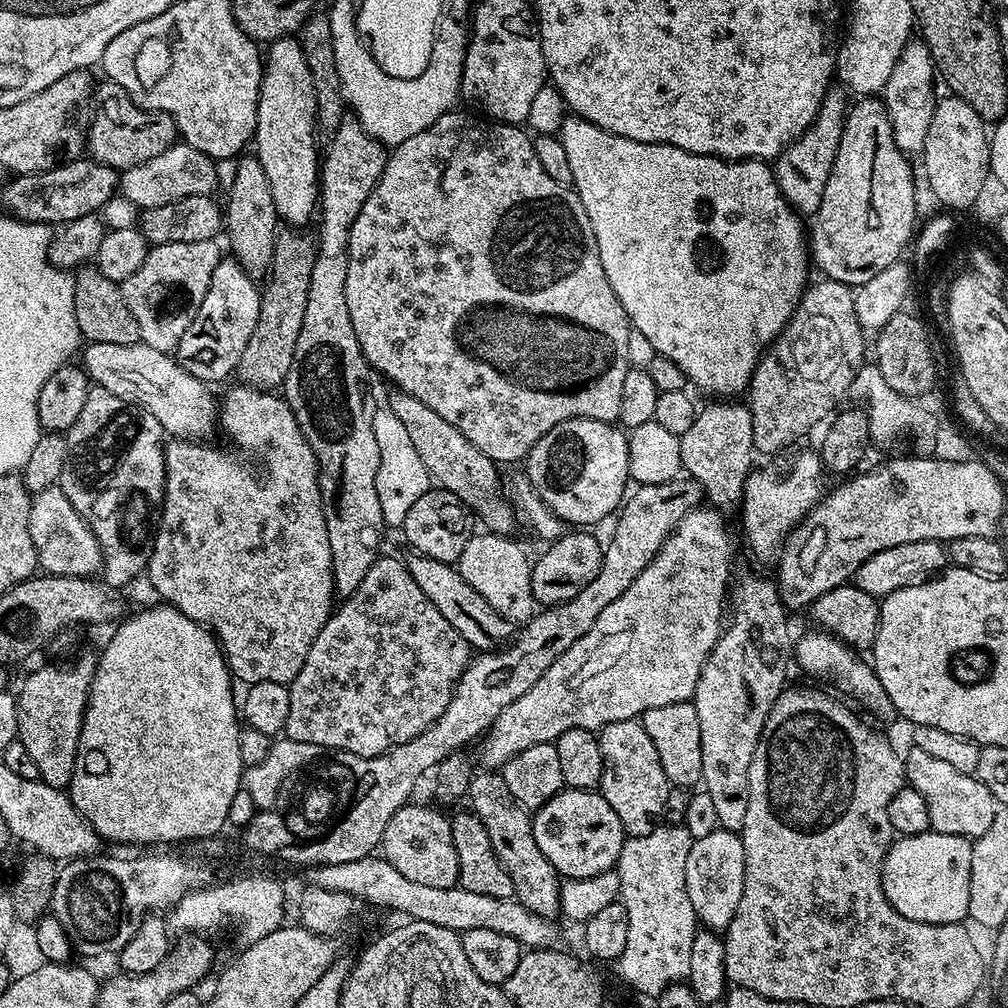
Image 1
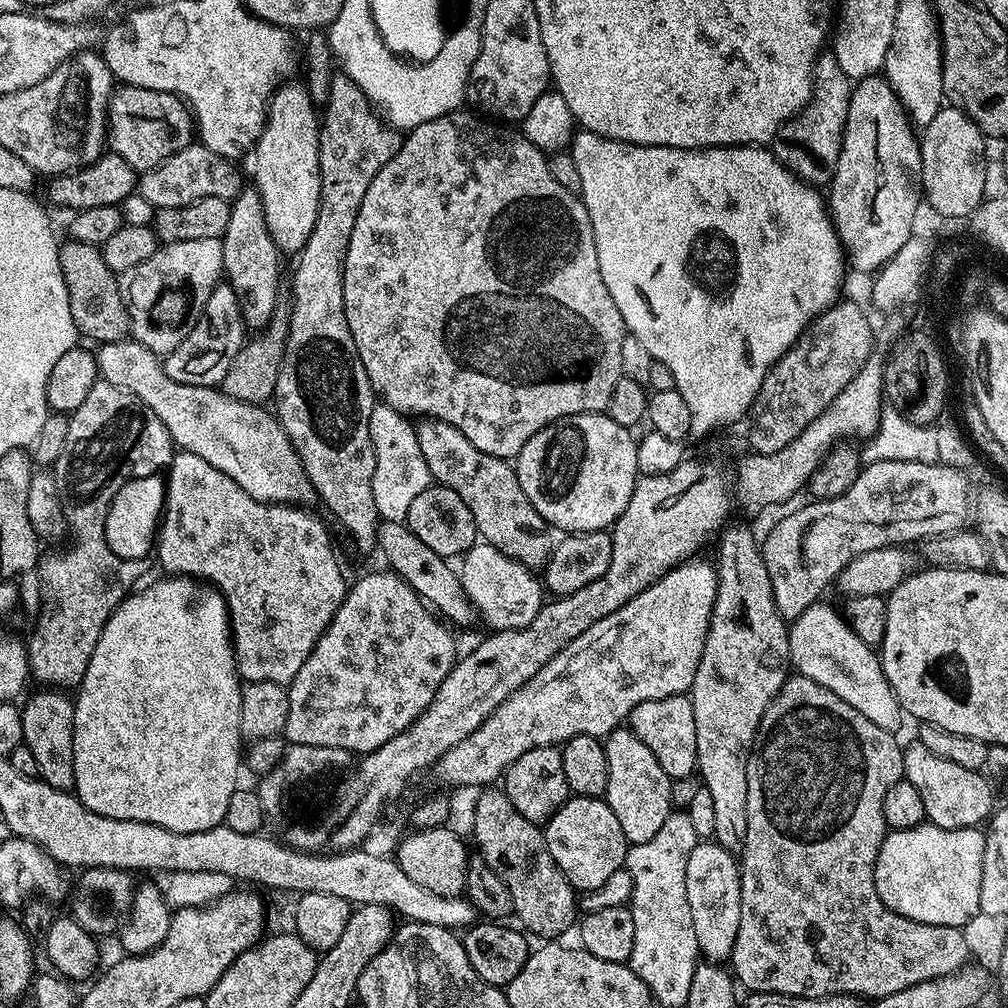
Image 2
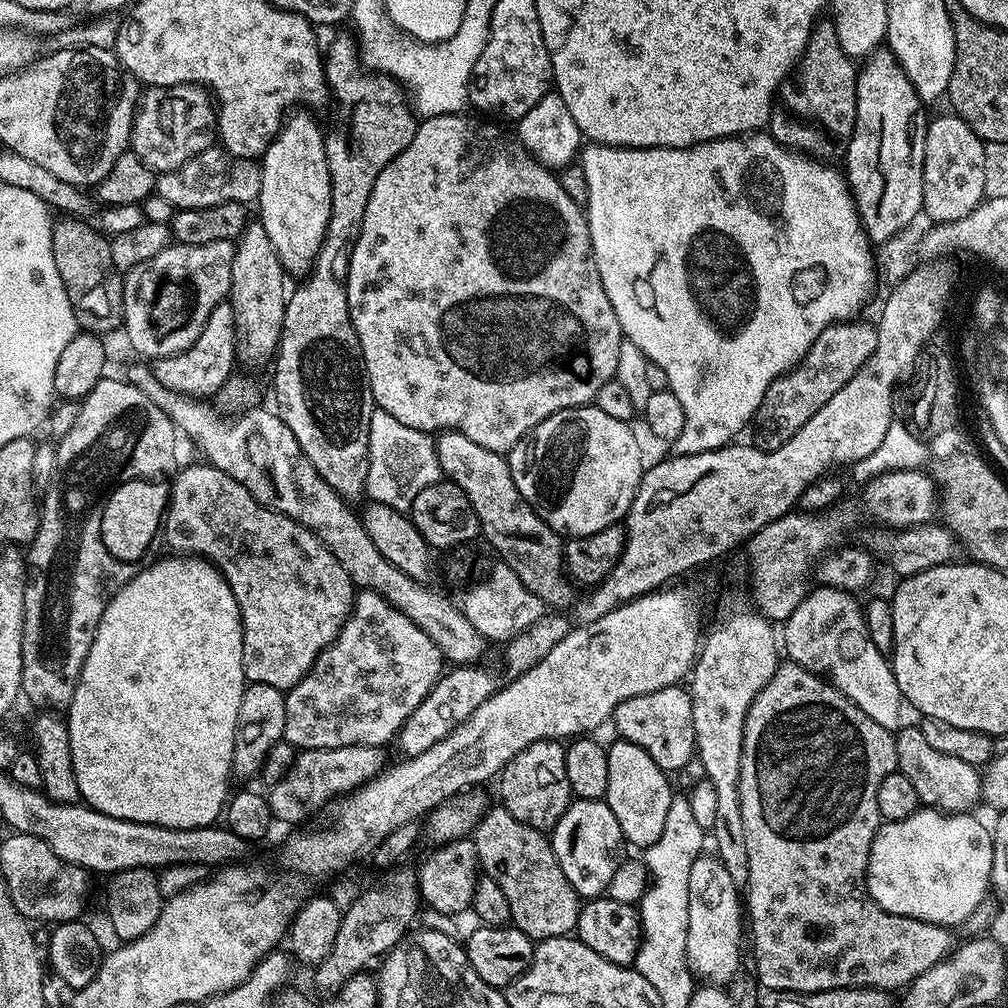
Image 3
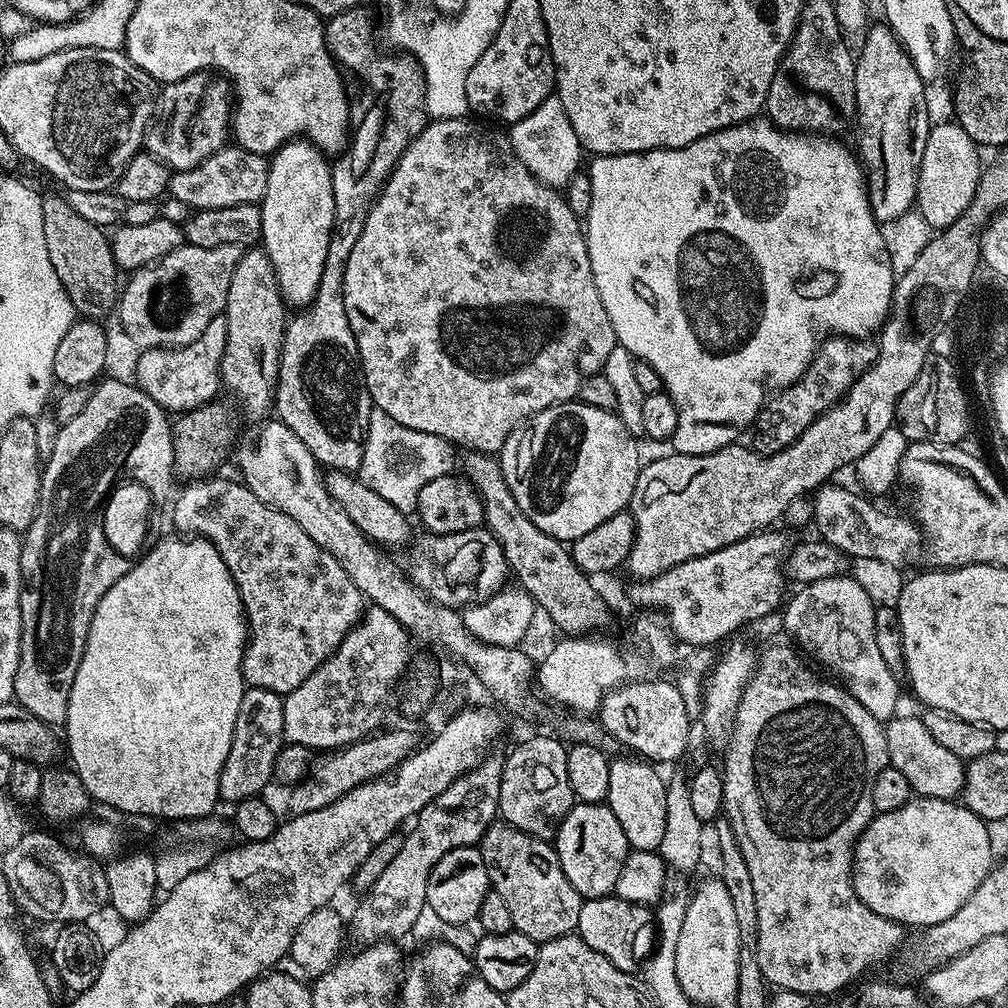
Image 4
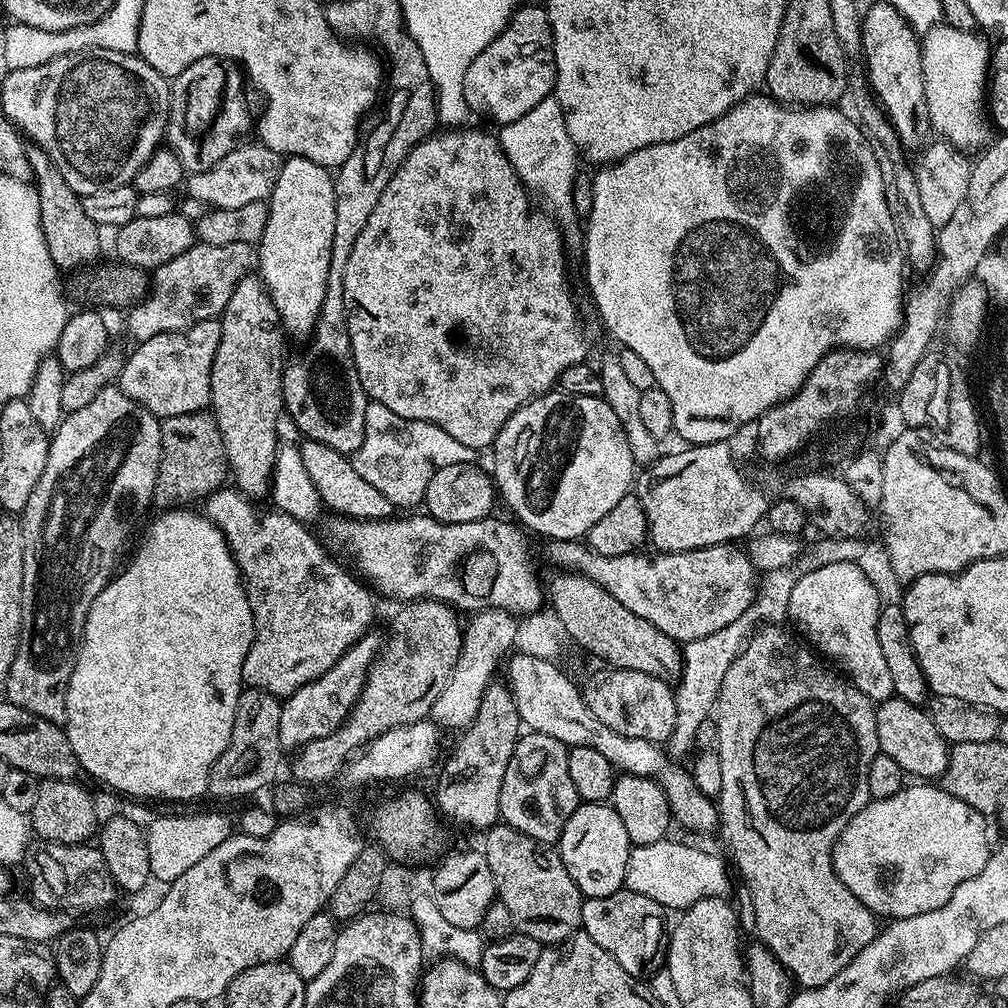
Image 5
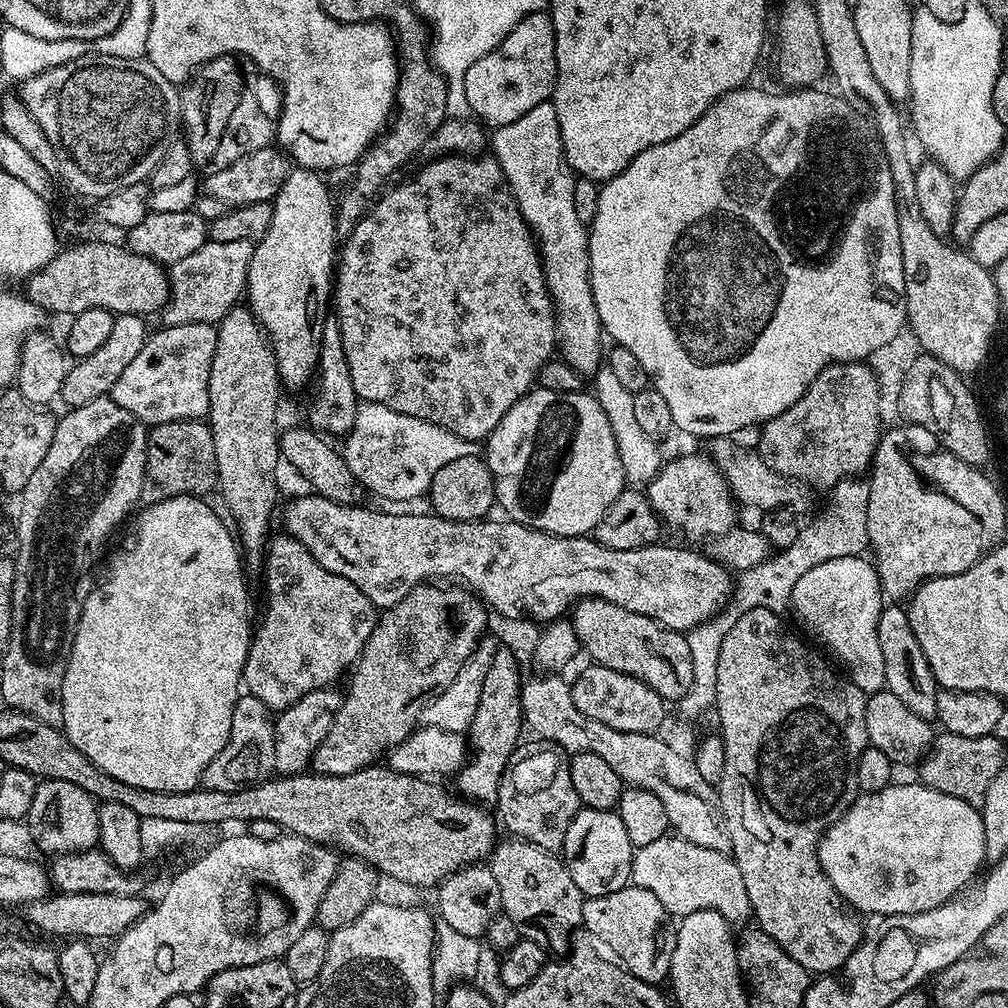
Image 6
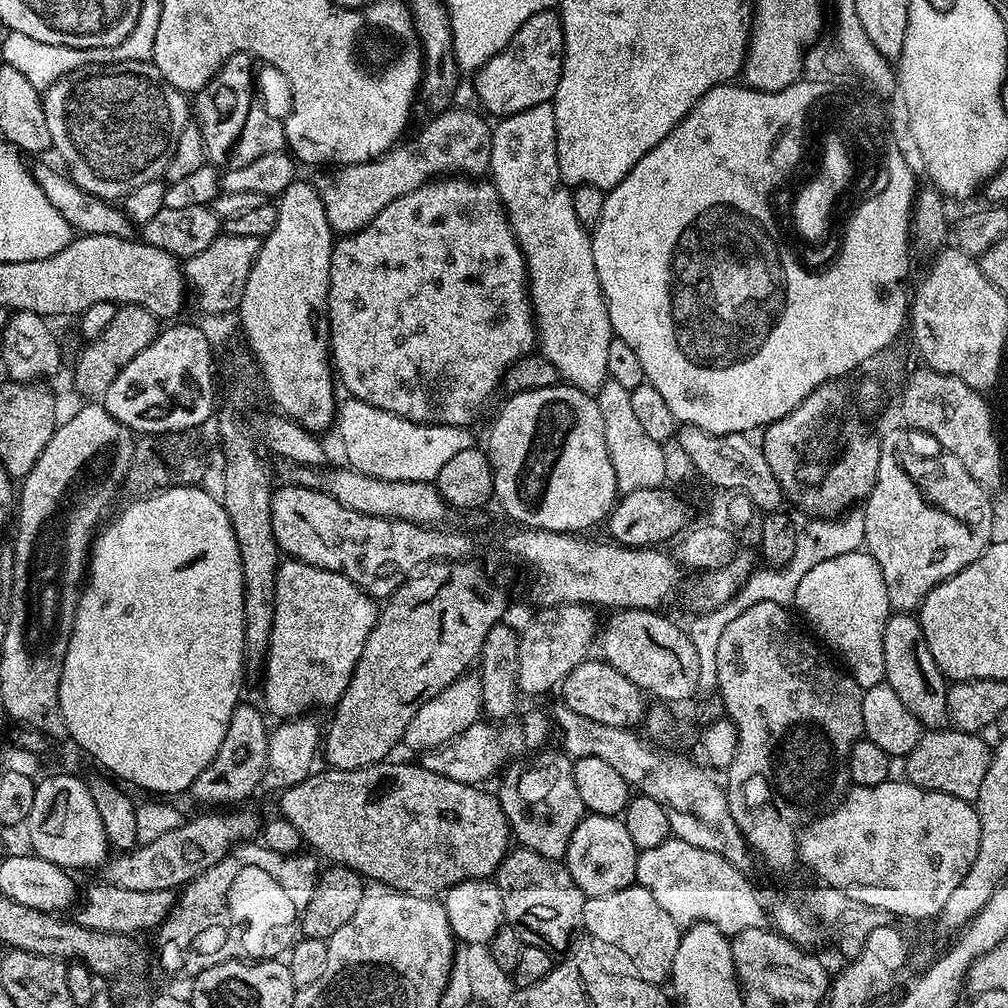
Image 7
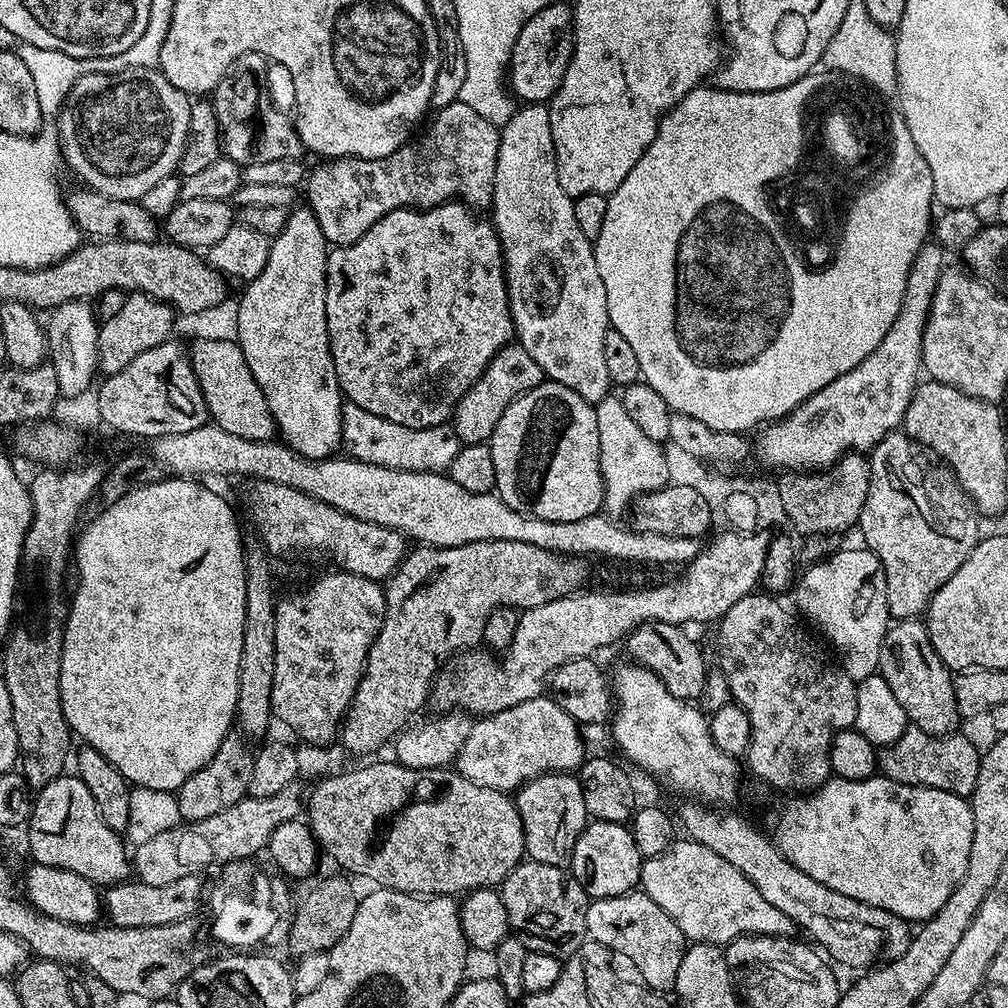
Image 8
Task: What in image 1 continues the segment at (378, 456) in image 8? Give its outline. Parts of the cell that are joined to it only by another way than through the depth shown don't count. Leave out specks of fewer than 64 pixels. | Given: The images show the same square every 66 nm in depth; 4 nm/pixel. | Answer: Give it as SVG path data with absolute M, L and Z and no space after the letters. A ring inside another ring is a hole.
M386 406L377 407L372 413L374 438L377 439L379 466L377 473L378 502L381 503L385 525L401 527L406 513L413 506L415 499L428 491L432 479L414 447L403 423Z

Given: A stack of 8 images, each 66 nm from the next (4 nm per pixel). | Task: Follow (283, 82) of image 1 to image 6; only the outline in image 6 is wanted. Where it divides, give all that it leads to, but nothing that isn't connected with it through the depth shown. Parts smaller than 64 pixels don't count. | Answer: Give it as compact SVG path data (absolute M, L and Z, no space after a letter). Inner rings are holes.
M296 166L291 169L282 188L271 201L273 217L270 228L253 247L248 271L246 304L252 309L264 333L271 339L280 382L285 389L300 388L307 380L309 383L313 379L324 322L330 316L330 297L334 292L334 261L338 256L338 233L334 196L332 200L324 179L321 173L313 172L311 168Z

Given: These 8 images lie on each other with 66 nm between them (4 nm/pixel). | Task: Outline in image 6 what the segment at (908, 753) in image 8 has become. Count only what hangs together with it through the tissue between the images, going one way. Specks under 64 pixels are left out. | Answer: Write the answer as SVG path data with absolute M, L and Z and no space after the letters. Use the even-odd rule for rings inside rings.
M941 731L932 741L931 748L919 761L919 783L927 788L938 790L942 794L950 794L954 798L962 798L970 806L983 809L986 790L991 780L996 777L1002 762L1006 759L1005 741L994 735L982 738L962 738L958 734Z

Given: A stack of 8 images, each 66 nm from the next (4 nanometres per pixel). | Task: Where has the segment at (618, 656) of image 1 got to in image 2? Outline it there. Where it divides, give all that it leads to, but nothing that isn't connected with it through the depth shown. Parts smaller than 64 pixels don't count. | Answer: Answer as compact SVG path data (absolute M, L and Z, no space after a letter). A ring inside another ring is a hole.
M711 559L685 560L677 568L671 568L642 590L626 606L614 610L602 622L594 622L586 634L578 634L570 646L566 646L530 682L526 682L510 698L506 698L490 714L478 730L458 746L446 750L434 765L434 773L444 784L469 784L479 789L492 786L503 777L506 769L526 750L563 745L572 736L603 738L627 721L629 713L638 702L654 702L658 698L685 695L694 682L698 662L702 658L702 646L710 626L710 618L716 601L716 570Z

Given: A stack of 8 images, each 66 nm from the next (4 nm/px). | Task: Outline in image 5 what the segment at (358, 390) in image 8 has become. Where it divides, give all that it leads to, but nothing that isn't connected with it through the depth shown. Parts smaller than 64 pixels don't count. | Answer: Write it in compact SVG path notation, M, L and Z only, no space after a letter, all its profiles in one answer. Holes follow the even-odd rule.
M472 127L440 130L426 137L421 144L414 146L414 150L410 150L400 169L392 175L386 190L382 190L382 198L378 198L378 206L374 206L374 214L370 214L362 234L358 234L358 242L354 242L354 250L350 250L350 258L346 258L344 313L348 319L354 366L369 401L381 403L404 419L433 423L455 441L462 442L463 446L488 450L498 438L502 426L506 426L508 419L522 405L553 391L565 370L589 359L588 336L584 333L576 300L568 289L568 280L564 277L561 225L547 211L532 208L530 193L516 177L499 139L493 133L491 136Z

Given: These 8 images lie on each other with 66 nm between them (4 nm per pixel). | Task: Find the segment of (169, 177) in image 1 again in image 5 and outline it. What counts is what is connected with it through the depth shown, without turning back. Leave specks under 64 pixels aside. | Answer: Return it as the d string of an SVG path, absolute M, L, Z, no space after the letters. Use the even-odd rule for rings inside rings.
M259 142L246 144L236 146L212 168L190 174L184 186L187 197L200 200L211 209L239 208L251 202L267 201L280 173L282 158Z

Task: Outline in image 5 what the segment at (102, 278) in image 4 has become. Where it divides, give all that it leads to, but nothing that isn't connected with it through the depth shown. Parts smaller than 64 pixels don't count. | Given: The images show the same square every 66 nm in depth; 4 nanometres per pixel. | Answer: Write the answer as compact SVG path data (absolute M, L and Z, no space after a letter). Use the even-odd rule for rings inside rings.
M39 146L28 148L32 180L38 194L38 214L42 222L42 234L46 238L46 250L50 250L50 258L56 263L57 269L84 268L87 264L95 265L100 256L101 229L90 220L83 209L80 195L62 178L58 166L46 154L46 150Z

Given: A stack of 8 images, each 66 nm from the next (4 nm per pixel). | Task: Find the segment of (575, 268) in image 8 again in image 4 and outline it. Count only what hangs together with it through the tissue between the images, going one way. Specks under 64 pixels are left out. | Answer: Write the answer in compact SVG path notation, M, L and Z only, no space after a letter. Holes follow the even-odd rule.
M555 94L547 96L533 112L526 114L526 118L511 125L507 137L508 141L512 143L514 154L522 162L522 166L526 166L530 170L530 174L534 174L534 178L541 180L548 188L563 189L571 176L581 171L582 149L578 142L578 134L574 134L574 126L570 126L570 118L566 118L566 106L562 106L560 97Z

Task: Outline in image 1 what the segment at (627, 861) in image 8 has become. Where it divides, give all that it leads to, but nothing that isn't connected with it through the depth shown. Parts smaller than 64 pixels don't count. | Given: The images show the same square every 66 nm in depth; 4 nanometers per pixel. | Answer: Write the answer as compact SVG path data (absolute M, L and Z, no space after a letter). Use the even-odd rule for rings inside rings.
M577 788L562 790L550 802L535 809L532 816L532 829L534 830L534 842L538 842L538 850L546 854L550 866L559 872L561 877L573 880L574 878L594 878L594 874L613 871L619 862L619 854L622 853L626 833L622 822L618 822L618 814L606 802L606 798L599 791L583 792Z

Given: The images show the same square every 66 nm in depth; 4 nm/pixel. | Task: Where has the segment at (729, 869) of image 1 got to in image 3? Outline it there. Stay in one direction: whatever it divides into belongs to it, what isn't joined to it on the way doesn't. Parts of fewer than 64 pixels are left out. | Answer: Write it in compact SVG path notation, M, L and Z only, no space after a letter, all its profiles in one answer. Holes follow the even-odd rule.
M701 854L690 868L686 958L692 975L723 985L741 971L742 892L715 854Z

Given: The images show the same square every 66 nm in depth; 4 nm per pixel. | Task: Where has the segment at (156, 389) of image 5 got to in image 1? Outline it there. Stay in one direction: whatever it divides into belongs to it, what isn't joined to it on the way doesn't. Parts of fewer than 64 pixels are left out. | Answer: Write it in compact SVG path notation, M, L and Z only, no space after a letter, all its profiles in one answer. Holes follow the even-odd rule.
M221 258L218 266L214 266L210 290L206 290L206 298L202 298L202 306L198 306L198 314L194 314L194 322L186 326L186 334L182 334L174 350L177 362L194 374L194 378L213 382L235 373L260 313L261 289L252 280L255 279L234 258Z

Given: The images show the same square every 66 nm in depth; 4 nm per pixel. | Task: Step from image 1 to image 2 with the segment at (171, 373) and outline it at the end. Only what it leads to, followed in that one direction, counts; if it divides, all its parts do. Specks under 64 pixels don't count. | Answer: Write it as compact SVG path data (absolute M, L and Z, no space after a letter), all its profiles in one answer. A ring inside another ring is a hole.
M131 338L99 345L95 349L95 354L96 365L100 371L99 379L134 394L143 404L150 406L150 410L154 410L154 414L162 418L162 426L166 426L172 443L177 449L198 454L198 458L210 462L214 470L222 470L222 474L238 482L238 486L246 490L246 494L250 494L252 498L264 504L312 506L312 503L314 505L317 503L316 491L302 466L300 455L292 445L292 439L285 434L284 427L267 407L235 400L234 397L227 396L216 388L186 386L182 382L174 382L174 378L166 374L161 357Z

